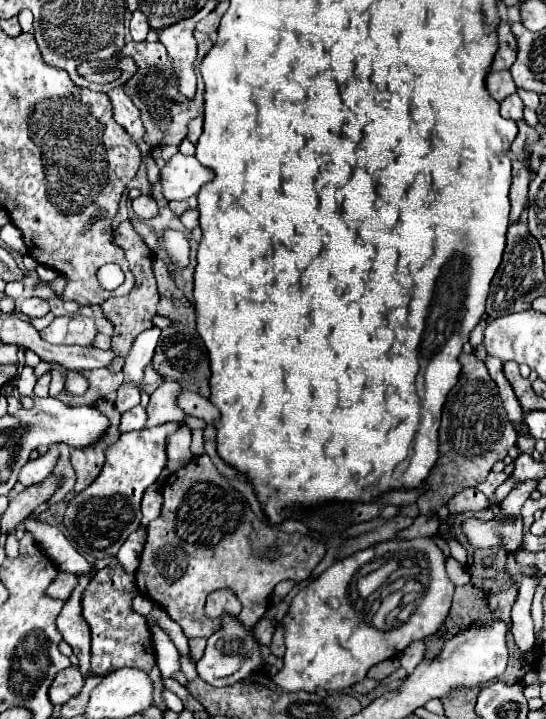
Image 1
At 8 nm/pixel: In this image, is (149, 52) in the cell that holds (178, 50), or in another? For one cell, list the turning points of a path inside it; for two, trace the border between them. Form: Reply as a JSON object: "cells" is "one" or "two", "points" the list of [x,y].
{"cells":"two","points":[[159,40],[160,43],[165,45],[168,55],[173,61],[174,77],[177,79],[180,90]]}

